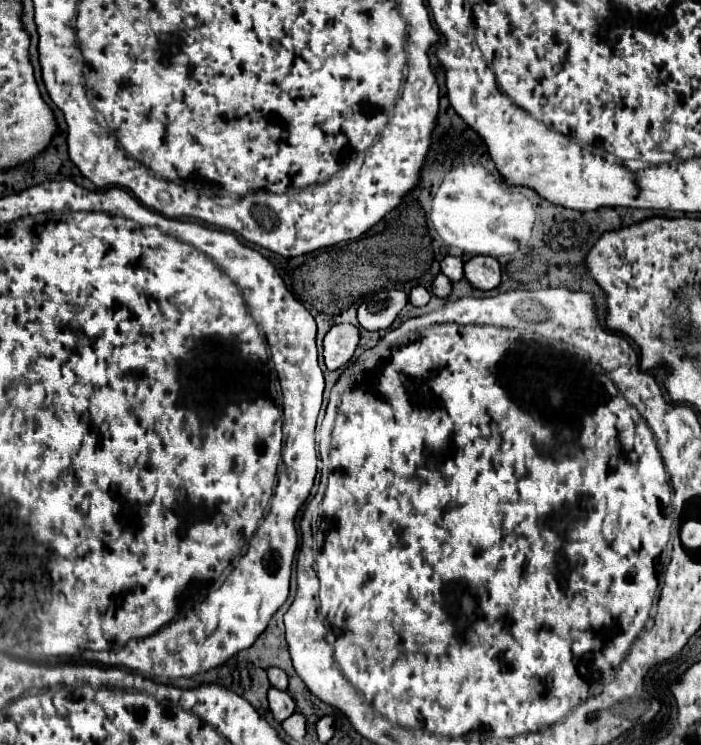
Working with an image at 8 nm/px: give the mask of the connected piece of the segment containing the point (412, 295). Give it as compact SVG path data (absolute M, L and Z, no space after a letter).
M415 286L415 288L409 292L409 302L411 302L413 306L425 306L425 304L429 302L429 298L431 298L431 294L429 294L423 286Z

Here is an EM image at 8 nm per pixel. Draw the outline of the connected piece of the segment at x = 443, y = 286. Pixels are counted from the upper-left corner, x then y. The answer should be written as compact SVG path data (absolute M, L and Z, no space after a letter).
M437 274L437 278L433 280L433 286L431 286L433 294L439 296L439 298L447 298L451 294L451 280L445 276L445 274Z

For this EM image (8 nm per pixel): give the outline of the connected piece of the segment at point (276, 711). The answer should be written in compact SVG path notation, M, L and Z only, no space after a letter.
M277 688L269 690L269 712L277 722L283 722L295 712L295 702L287 692L281 692Z

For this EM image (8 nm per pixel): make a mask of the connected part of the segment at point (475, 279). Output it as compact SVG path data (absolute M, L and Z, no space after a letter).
M475 256L465 262L465 278L479 290L493 290L501 282L501 266L491 256Z

